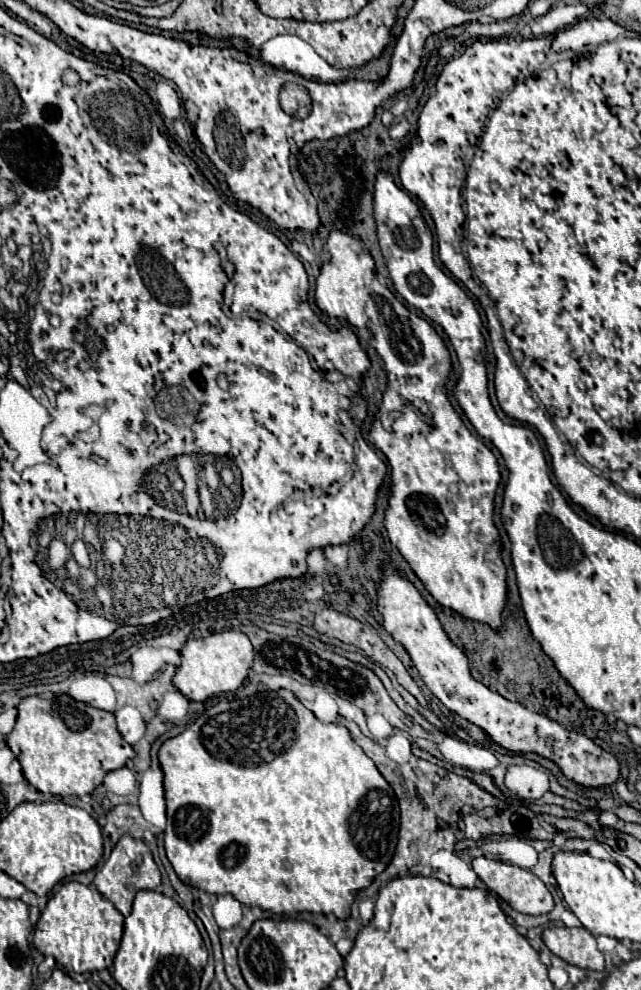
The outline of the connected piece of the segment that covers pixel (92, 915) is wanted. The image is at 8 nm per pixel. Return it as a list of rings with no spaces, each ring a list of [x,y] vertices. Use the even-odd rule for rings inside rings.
[[[69,881],[59,887],[59,891],[49,899],[43,909],[33,945],[43,955],[53,955],[59,965],[73,973],[103,971],[113,965],[115,953],[119,949],[123,935],[123,915],[105,899],[97,889]]]

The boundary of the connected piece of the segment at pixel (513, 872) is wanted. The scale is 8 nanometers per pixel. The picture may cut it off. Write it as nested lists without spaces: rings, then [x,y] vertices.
[[[479,857],[473,859],[473,871],[479,875],[479,879],[487,885],[487,889],[491,889],[493,893],[497,893],[503,901],[507,901],[515,911],[525,913],[525,915],[545,915],[549,911],[553,911],[553,895],[549,893],[549,889],[545,887],[545,883],[533,875],[527,869],[503,863],[499,859],[493,857]]]

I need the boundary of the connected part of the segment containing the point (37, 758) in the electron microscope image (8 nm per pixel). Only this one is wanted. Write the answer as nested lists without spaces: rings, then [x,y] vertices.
[[[69,695],[53,699],[25,697],[17,709],[17,723],[7,735],[7,745],[17,755],[27,781],[41,793],[59,797],[93,793],[105,773],[125,767],[135,757],[133,747],[117,731],[115,715],[109,711],[79,703]]]

